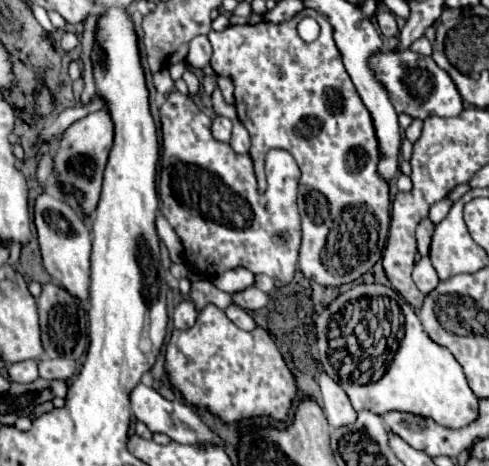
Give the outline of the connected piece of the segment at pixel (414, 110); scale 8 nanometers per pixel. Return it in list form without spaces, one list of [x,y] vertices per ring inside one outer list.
[[[412,50],[406,52],[380,52],[378,56],[370,58],[372,70],[376,70],[378,78],[384,82],[390,100],[396,108],[396,112],[406,112],[412,118],[424,120],[426,116],[458,116],[464,108],[462,98],[450,80],[450,76],[438,68],[438,64],[430,56],[416,54]]]

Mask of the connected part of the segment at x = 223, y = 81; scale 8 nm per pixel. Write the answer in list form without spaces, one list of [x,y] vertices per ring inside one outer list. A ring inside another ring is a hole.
[[[218,78],[218,88],[220,88],[226,104],[234,104],[234,96],[232,96],[234,86],[232,86],[232,82],[228,78]]]

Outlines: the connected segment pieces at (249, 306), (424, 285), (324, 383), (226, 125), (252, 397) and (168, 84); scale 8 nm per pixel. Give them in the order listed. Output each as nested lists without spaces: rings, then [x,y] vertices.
[[[250,286],[242,292],[232,294],[232,300],[236,306],[244,308],[244,310],[260,310],[262,306],[266,306],[268,302],[268,294],[264,294],[262,290],[258,290],[256,286]]]
[[[422,256],[422,258],[416,262],[412,278],[414,278],[414,282],[416,282],[416,286],[418,286],[418,290],[420,290],[422,294],[430,294],[430,292],[438,286],[438,282],[440,282],[440,278],[438,278],[434,266],[430,264],[430,258],[428,258],[428,256]]]
[[[322,374],[320,380],[318,380],[318,384],[320,384],[322,400],[324,400],[324,406],[322,408],[324,408],[324,414],[326,414],[328,422],[334,428],[354,424],[356,410],[352,408],[346,392],[328,374]]]
[[[216,116],[212,120],[212,136],[220,142],[228,142],[230,140],[230,130],[232,130],[232,122],[224,116]]]
[[[208,304],[198,314],[190,330],[172,330],[172,338],[166,346],[164,370],[188,404],[218,416],[224,424],[254,416],[286,422],[296,398],[296,378],[268,330],[254,328],[244,332],[236,324],[230,324],[224,310],[214,304]]]
[[[166,68],[154,74],[154,84],[156,84],[156,90],[162,94],[168,94],[174,88],[174,80],[170,78],[170,72]]]

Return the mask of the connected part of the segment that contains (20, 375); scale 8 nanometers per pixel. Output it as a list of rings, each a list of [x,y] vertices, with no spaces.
[[[24,360],[24,362],[18,362],[18,364],[10,364],[6,370],[8,370],[8,378],[12,382],[26,384],[26,382],[38,378],[38,364],[34,360]]]

